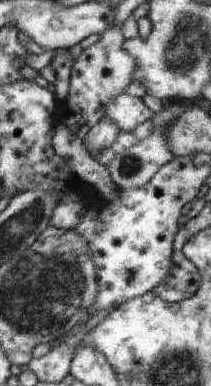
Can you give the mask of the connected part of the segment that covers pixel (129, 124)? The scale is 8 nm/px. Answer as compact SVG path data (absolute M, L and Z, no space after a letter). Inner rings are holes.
M126 93L112 96L106 104L104 118L112 120L120 132L132 133L137 126L147 120L153 119L154 113L141 98Z

